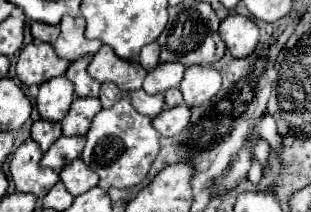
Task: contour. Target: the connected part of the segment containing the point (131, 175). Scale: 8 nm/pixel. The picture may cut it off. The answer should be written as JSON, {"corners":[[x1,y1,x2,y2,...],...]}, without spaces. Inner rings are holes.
{"corners":[[120,99,108,109,102,109,92,119,92,125,86,133,86,147,82,153,82,161,100,177,108,179,116,189,128,189,142,183,148,175,152,161,160,151,160,133,154,129,152,119,138,113,130,101]]}

